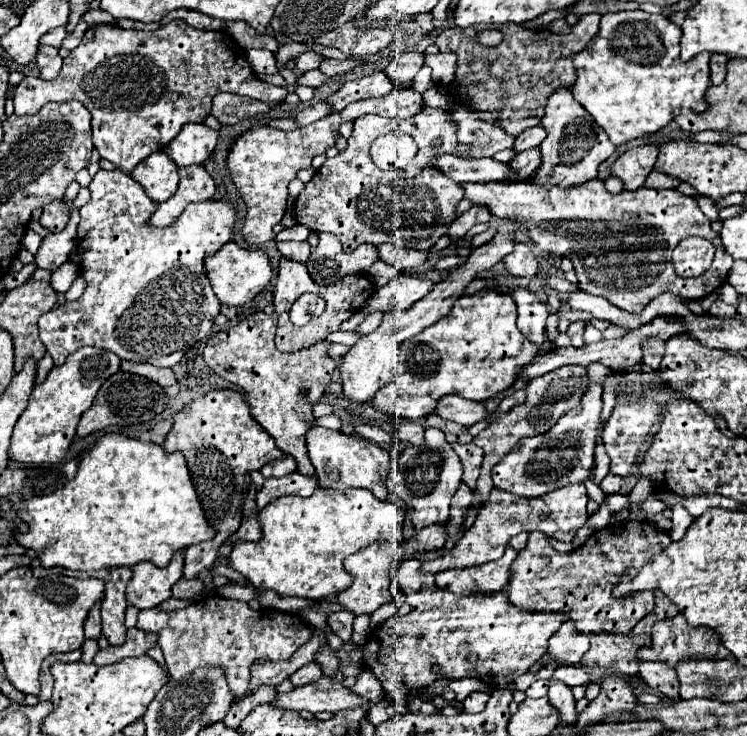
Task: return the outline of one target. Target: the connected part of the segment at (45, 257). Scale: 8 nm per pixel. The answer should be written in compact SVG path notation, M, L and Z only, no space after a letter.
M83 187L73 201L73 211L63 231L57 235L47 235L35 255L35 265L39 269L57 271L65 261L69 261L69 255L76 246L77 223L80 221L79 207L89 201L89 191Z

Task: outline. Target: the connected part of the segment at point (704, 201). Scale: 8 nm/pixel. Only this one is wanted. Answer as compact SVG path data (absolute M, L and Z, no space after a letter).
M701 195L701 197L697 197L696 199L699 207L710 221L720 219L719 210L715 207L715 204L710 197Z

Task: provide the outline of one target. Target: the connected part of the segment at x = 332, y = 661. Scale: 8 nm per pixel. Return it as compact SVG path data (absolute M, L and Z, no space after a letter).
M329 645L321 647L321 651L317 651L315 663L321 663L323 675L327 675L327 677L335 677L337 669L339 669L339 659L337 659L337 655L331 651Z

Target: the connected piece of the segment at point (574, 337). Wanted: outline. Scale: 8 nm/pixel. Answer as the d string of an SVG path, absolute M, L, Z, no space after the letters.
M577 321L577 323L571 323L571 325L569 325L567 335L569 335L569 339L571 339L571 345L573 345L573 347L583 347L583 345L585 345L585 341L583 341L583 331L585 331L585 325L583 325L581 321Z

